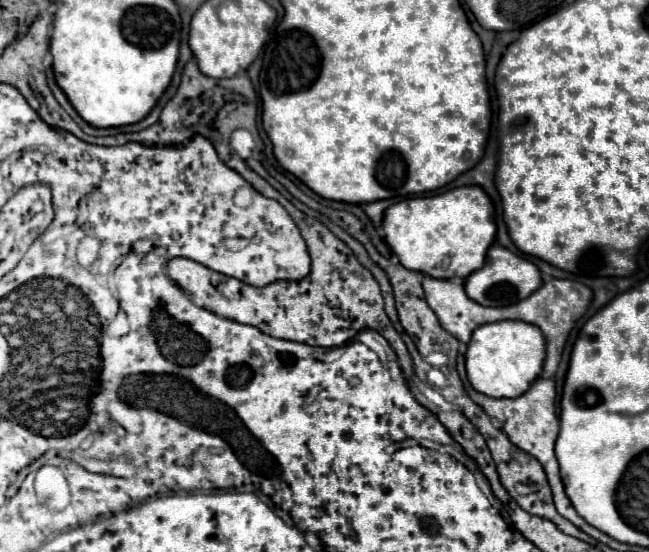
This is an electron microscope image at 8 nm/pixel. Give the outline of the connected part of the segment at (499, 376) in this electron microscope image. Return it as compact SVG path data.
M520 320L482 324L472 332L466 350L468 382L476 392L492 398L516 398L524 394L538 378L538 374L542 372L544 356L544 336L534 324L524 324Z

